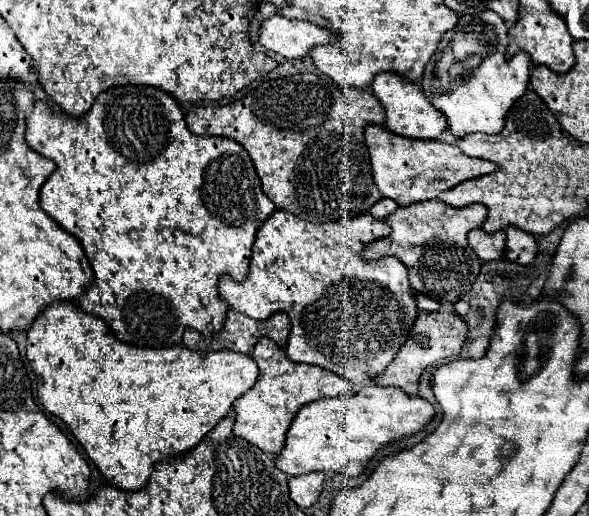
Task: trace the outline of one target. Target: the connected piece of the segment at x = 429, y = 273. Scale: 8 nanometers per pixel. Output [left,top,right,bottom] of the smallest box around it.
[363,198,487,302]

